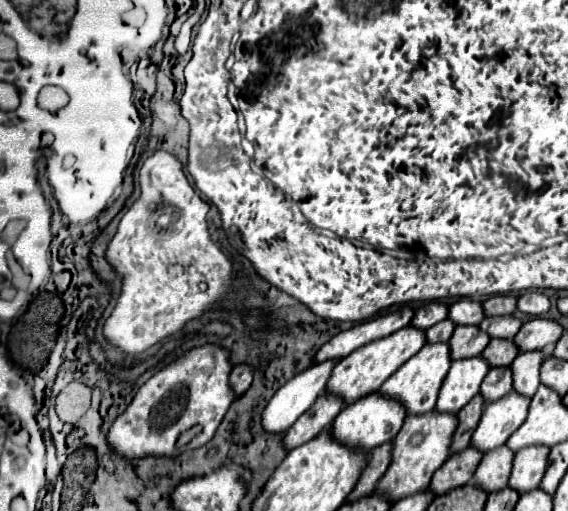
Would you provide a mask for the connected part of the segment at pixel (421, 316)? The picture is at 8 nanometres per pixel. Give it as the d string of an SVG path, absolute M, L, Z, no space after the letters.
M427 302L427 304L423 304L423 306L415 312L415 318L413 318L411 324L417 326L417 328L427 330L427 328L431 328L433 324L445 320L445 318L447 318L447 312L449 312L449 304L445 304L445 302Z

